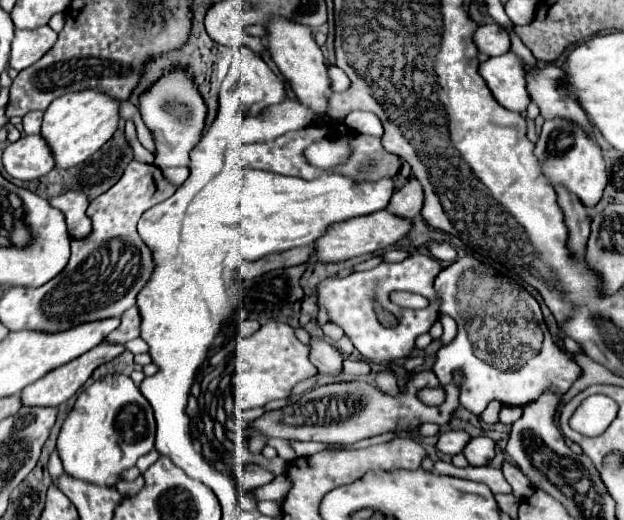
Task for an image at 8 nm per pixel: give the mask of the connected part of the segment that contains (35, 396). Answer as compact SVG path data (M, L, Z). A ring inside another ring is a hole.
M103 341L99 347L95 347L95 349L87 351L87 353L83 353L81 357L77 357L77 359L75 359L75 361L71 361L69 365L61 365L61 367L57 367L57 369L49 371L47 375L43 375L39 381L35 381L35 383L31 383L29 387L25 387L25 391L21 391L23 405L57 407L57 405L65 403L67 399L71 399L71 397L73 397L73 395L75 395L75 393L85 385L85 381L91 377L91 373L93 373L99 365L103 365L103 363L107 363L107 361L111 361L111 359L119 357L123 351L125 351L125 345Z

